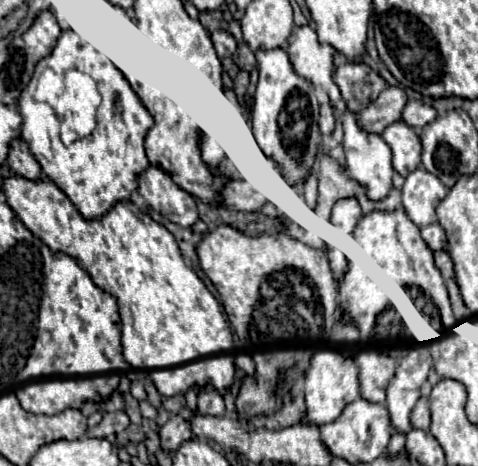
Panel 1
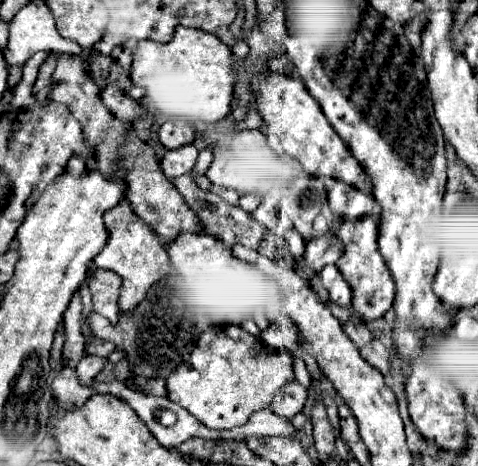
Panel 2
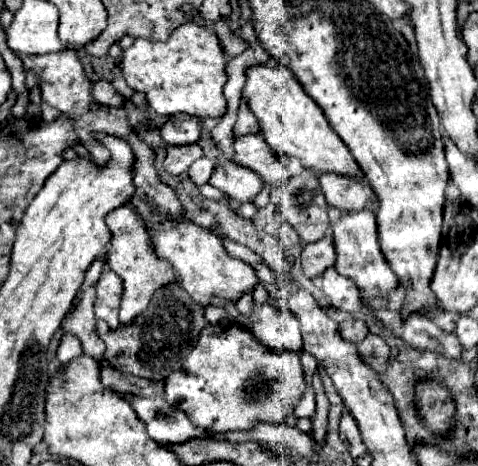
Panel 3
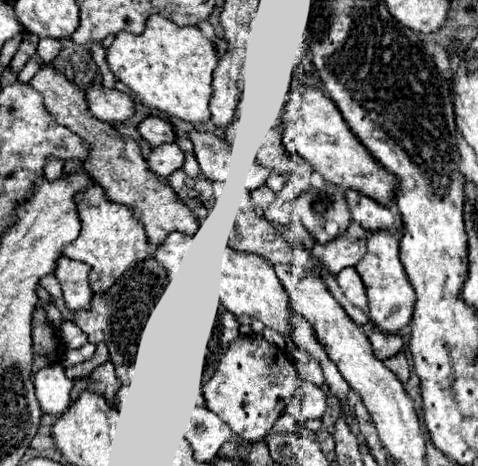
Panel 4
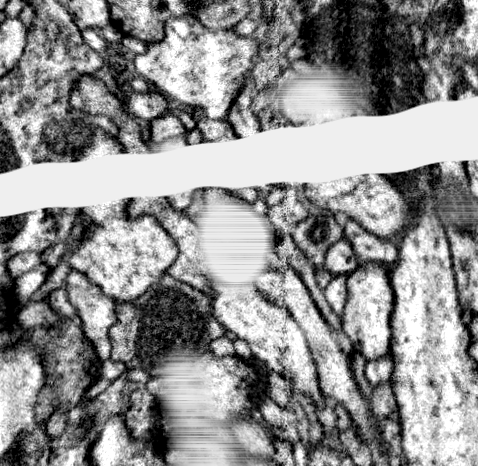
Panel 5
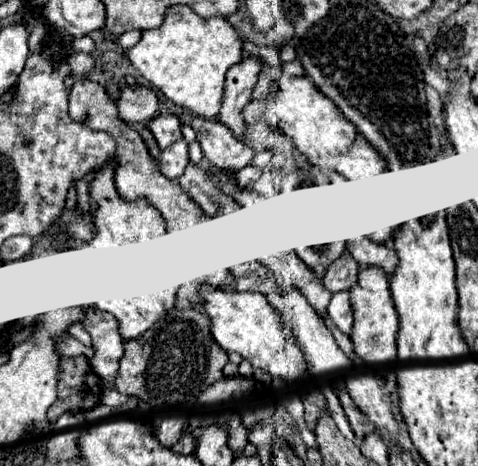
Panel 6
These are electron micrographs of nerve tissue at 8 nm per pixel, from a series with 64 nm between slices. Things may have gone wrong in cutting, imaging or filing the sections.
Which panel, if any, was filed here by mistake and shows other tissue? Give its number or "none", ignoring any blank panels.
1

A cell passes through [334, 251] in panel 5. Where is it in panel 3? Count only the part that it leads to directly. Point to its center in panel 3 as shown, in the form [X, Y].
[316, 258]

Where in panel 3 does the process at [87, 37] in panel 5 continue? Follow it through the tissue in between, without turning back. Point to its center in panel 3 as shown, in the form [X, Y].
[34, 32]

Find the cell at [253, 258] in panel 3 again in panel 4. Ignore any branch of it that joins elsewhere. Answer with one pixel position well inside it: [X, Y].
[399, 429]

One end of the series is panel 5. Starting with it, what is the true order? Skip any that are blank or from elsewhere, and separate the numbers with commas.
5, 6, 4, 2, 3

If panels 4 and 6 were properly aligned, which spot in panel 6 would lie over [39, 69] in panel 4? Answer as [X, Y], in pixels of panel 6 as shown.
[64, 67]

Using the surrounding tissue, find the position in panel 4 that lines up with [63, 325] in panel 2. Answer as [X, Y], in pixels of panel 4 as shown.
[40, 318]

